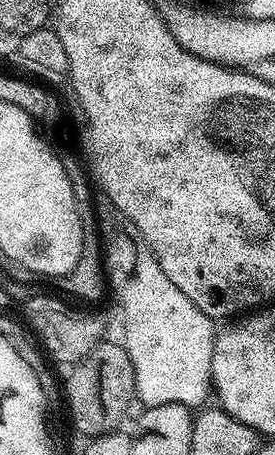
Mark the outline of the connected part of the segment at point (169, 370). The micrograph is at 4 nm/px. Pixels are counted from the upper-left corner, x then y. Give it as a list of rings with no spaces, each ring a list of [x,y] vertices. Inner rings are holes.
[[[164,270],[154,272],[156,278],[156,308],[150,310],[150,302],[140,302],[138,296],[125,298],[123,310],[127,316],[124,322],[132,326],[127,334],[126,353],[132,358],[134,367],[134,391],[139,401],[143,400],[146,408],[164,406],[165,404],[184,404],[194,410],[207,403],[206,395],[211,395],[212,350],[216,335],[215,321],[204,315],[177,286],[164,274]]]

